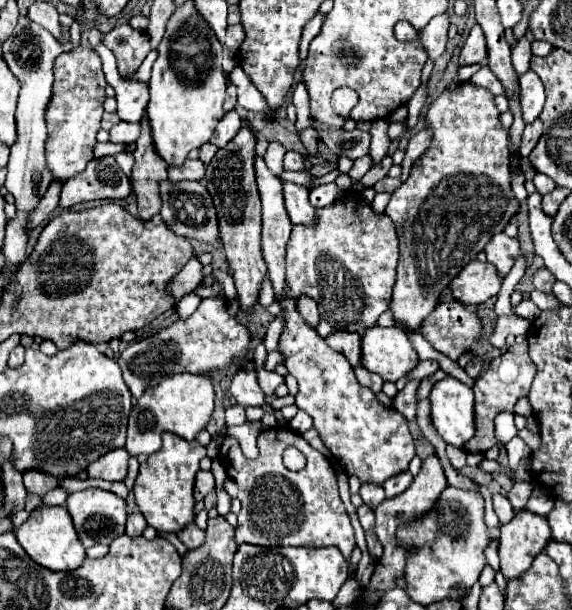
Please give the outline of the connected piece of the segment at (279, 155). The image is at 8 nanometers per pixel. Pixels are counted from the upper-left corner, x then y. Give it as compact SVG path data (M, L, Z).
M269 143L269 149L265 153L265 163L275 175L279 175L283 171L283 155L285 153L287 151L285 151L285 147L281 143Z

